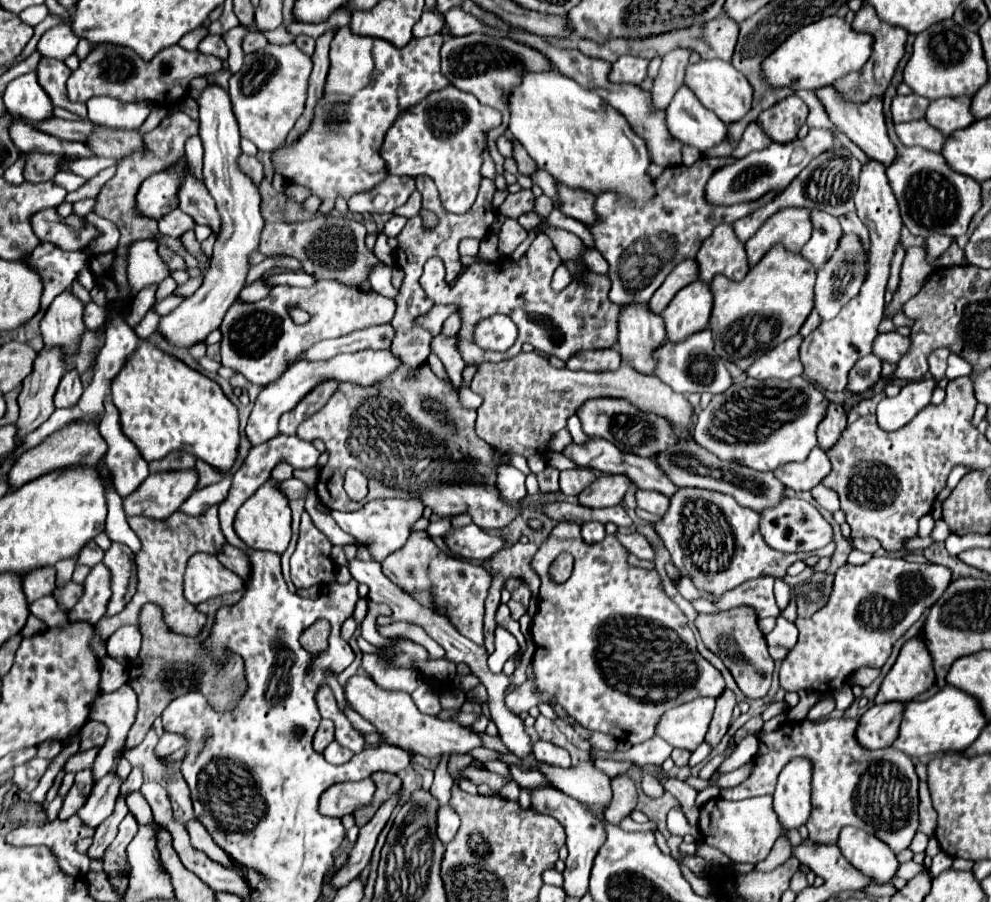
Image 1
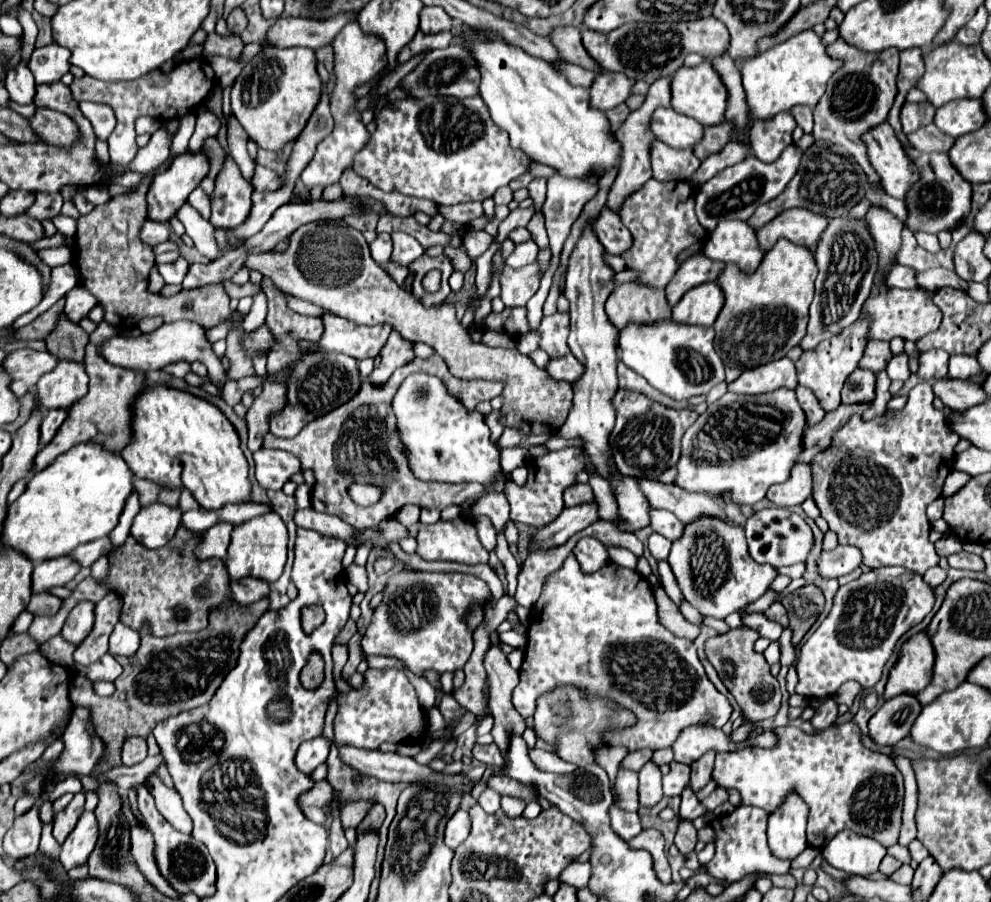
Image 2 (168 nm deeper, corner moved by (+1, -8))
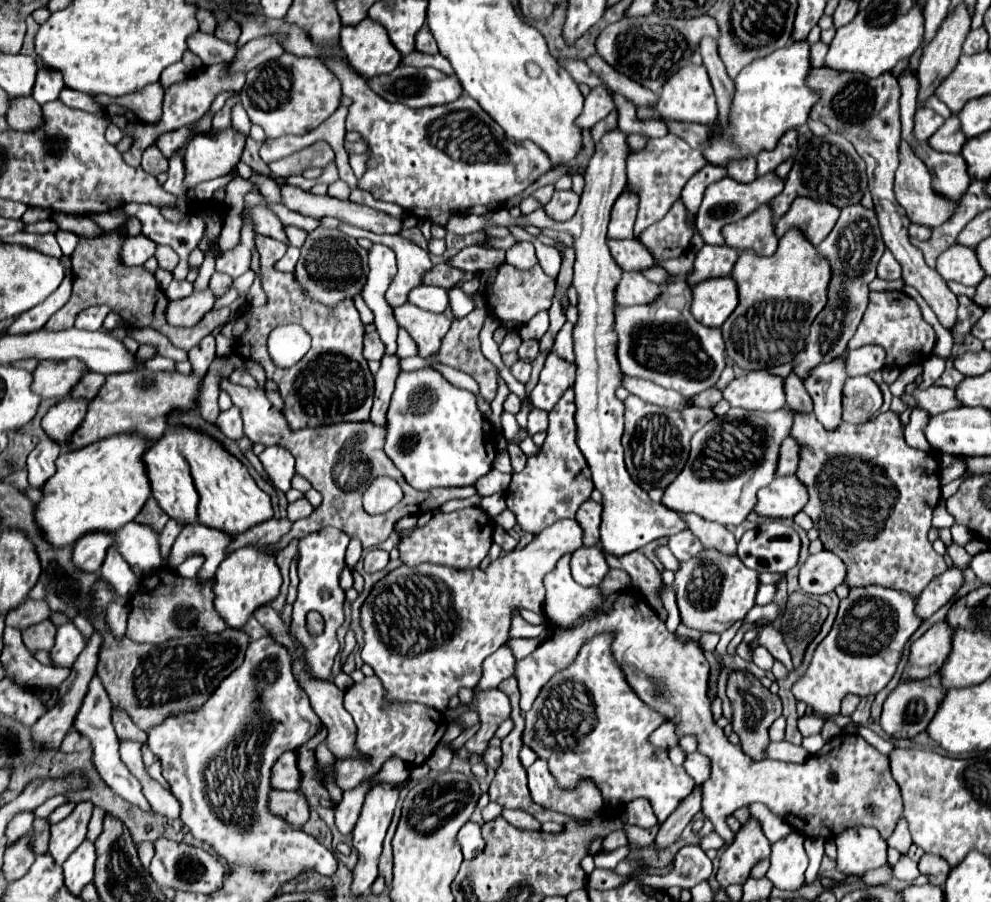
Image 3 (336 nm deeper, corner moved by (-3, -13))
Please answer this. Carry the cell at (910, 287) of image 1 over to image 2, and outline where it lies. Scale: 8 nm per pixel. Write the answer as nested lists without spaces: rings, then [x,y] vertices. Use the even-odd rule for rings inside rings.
[[[918,287],[918,289],[890,289],[888,295],[878,291],[864,301],[862,317],[870,321],[868,325],[868,339],[884,339],[890,341],[894,337],[900,337],[904,341],[918,341],[924,335],[936,331],[936,325],[940,325],[940,311],[936,305],[926,297],[928,291]]]

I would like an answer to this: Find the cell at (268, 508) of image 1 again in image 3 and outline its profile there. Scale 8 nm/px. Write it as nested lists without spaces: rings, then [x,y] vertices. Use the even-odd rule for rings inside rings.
[[[246,546],[240,550],[234,550],[228,554],[222,564],[218,566],[216,572],[216,584],[214,584],[214,594],[216,594],[216,610],[218,614],[228,622],[230,628],[244,628],[248,616],[272,602],[282,586],[282,574],[280,568],[276,566],[276,554],[270,552],[268,546]]]

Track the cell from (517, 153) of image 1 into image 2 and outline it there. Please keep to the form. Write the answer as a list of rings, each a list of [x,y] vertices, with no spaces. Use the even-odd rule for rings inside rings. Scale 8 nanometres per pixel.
[[[534,179],[530,185],[530,197],[534,201],[534,209],[536,213],[542,213],[542,205],[546,201],[546,179]]]

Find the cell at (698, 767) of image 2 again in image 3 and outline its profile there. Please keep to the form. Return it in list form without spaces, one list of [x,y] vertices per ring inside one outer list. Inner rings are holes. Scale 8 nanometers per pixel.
[[[696,786],[688,798],[684,798],[684,802],[680,802],[680,806],[666,818],[666,822],[660,826],[658,836],[656,836],[656,844],[658,848],[664,848],[672,842],[676,842],[676,838],[680,836],[680,832],[686,828],[686,824],[692,820],[692,816],[702,808],[702,786]]]

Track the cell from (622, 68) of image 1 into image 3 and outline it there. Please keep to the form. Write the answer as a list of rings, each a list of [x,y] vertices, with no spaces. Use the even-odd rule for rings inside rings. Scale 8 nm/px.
[[[596,86],[590,90],[590,94],[586,96],[586,102],[584,102],[584,110],[582,114],[578,116],[576,124],[580,128],[592,128],[598,120],[606,118],[610,112],[614,110],[614,98],[612,94],[604,88],[604,86]]]

